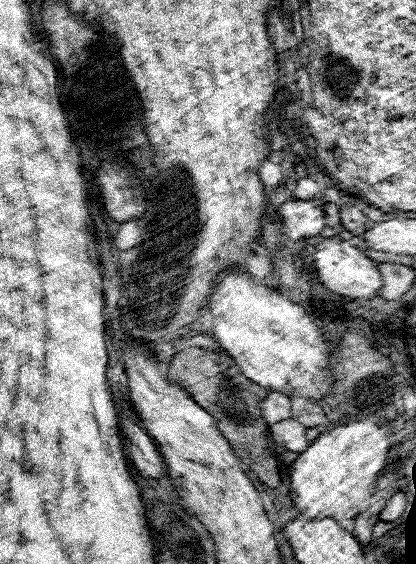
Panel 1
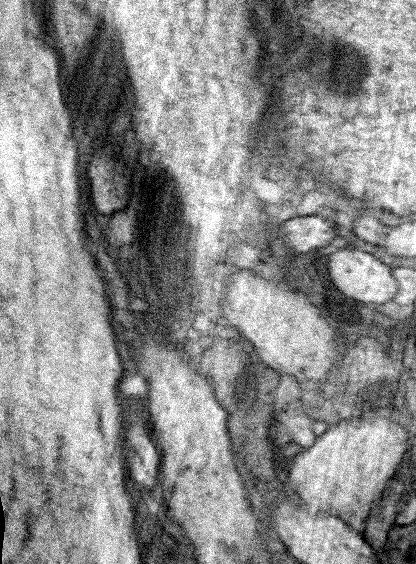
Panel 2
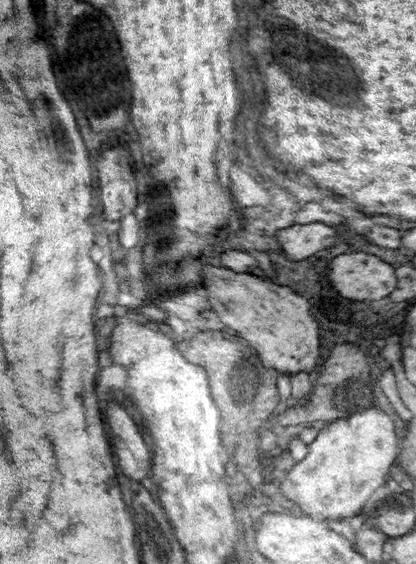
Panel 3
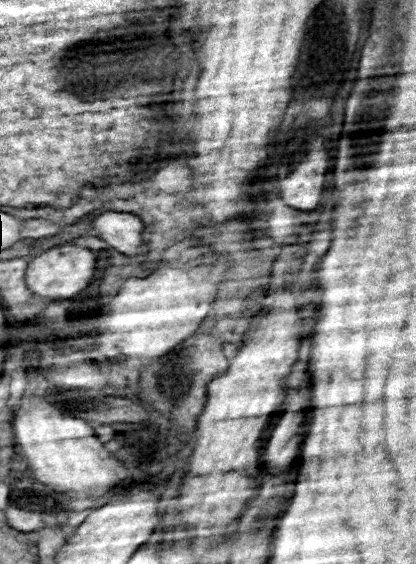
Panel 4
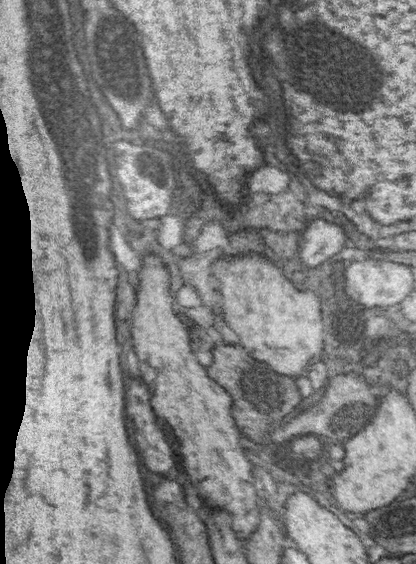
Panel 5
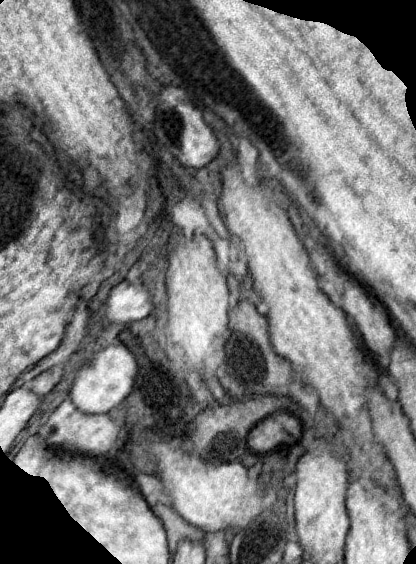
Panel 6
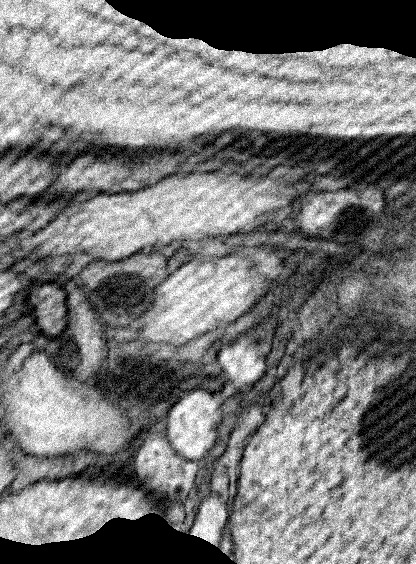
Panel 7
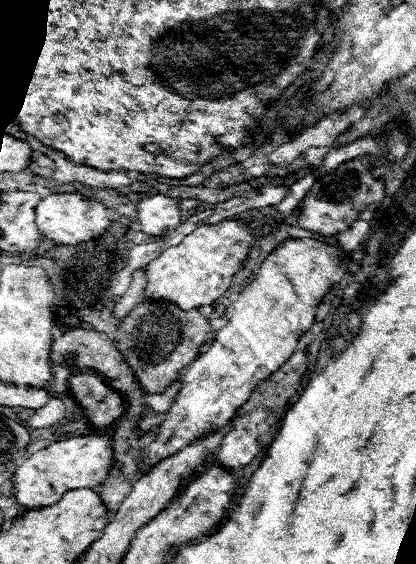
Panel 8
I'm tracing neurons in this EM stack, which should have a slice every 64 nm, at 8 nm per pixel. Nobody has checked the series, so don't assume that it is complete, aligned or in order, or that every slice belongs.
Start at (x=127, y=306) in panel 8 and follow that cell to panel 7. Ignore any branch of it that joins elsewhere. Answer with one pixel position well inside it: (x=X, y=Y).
(x=121, y=334)

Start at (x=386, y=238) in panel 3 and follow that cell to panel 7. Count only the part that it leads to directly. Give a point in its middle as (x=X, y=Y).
(x=219, y=479)

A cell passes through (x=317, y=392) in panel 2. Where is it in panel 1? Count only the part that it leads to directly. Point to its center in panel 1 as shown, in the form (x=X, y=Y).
(x=308, y=415)

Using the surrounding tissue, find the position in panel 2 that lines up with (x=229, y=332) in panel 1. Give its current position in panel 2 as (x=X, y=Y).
(x=251, y=324)

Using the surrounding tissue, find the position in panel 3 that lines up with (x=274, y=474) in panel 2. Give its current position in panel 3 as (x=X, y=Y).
(x=263, y=489)

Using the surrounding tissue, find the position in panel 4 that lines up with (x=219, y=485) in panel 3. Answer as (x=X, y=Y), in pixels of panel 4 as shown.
(x=190, y=476)

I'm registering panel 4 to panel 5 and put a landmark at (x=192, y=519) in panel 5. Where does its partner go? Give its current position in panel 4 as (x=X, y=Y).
(x=253, y=512)

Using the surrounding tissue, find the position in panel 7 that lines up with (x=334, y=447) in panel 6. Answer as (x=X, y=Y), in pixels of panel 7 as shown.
(x=1, y=271)

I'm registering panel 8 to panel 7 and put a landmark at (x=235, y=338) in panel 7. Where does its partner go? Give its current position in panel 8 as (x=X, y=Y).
(x=169, y=227)

